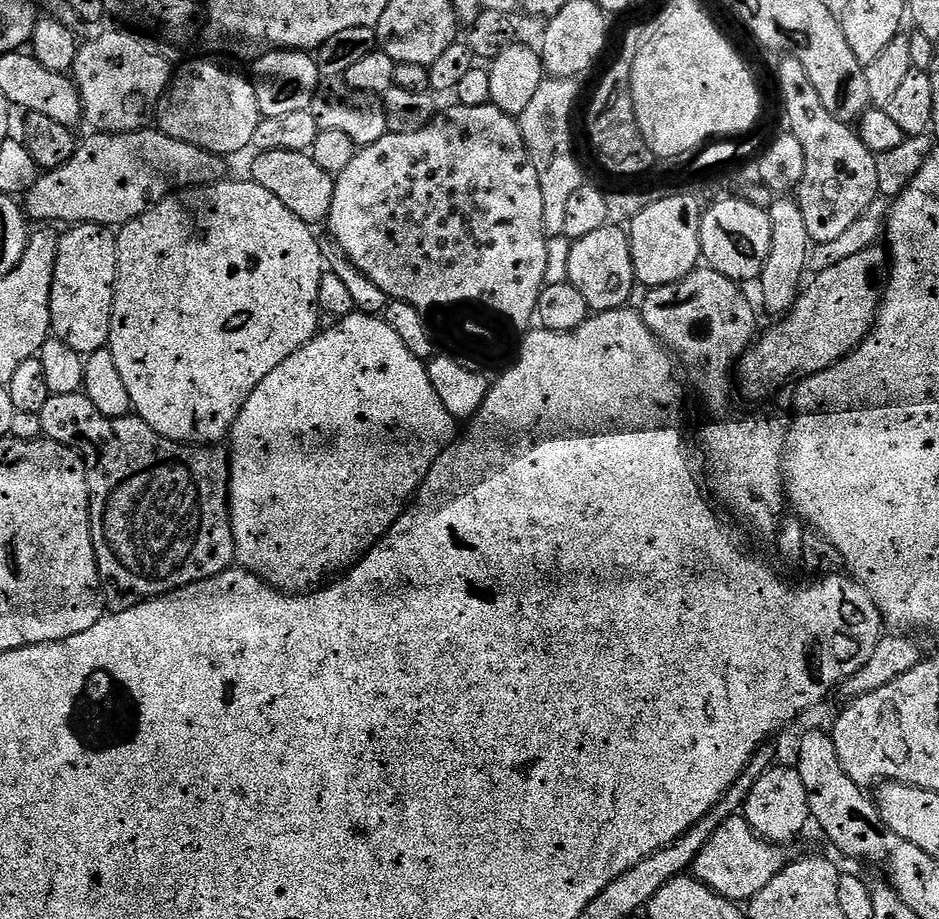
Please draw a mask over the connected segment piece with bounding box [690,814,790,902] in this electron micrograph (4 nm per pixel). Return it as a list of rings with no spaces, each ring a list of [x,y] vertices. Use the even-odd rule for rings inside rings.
[[[735,814],[722,822],[690,867],[691,875],[719,896],[737,902],[751,902],[790,862],[789,849],[757,836],[743,815]]]

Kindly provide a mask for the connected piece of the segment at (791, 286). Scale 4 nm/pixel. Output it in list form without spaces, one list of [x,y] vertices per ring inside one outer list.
[[[776,198],[766,209],[770,218],[770,254],[758,281],[760,292],[764,295],[764,308],[768,312],[783,314],[792,309],[792,303],[802,291],[804,272],[809,267],[809,251],[813,247],[810,234],[806,234],[806,222],[802,218],[799,199]]]

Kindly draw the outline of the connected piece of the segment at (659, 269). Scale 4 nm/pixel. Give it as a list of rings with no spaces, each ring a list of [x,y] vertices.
[[[667,194],[660,202],[647,206],[640,214],[633,218],[628,232],[628,241],[632,251],[634,262],[634,274],[637,285],[645,289],[657,288],[658,286],[670,286],[670,282],[678,282],[686,278],[695,268],[701,267],[702,257],[700,254],[700,217],[702,205],[694,197],[681,194]]]

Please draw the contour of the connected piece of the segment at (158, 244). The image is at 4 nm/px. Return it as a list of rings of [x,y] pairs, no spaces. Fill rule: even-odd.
[[[225,178],[219,184],[205,184],[203,188],[189,188],[167,196],[161,204],[154,205],[149,212],[134,218],[129,224],[123,225],[116,232],[116,287],[114,289],[116,297],[112,303],[112,325],[110,326],[108,348],[114,354],[114,362],[118,366],[118,371],[122,373],[122,382],[126,386],[126,391],[130,394],[132,412],[139,416],[142,422],[146,422],[146,426],[153,428],[159,436],[177,440],[180,444],[195,444],[197,446],[219,445],[221,443],[220,439],[223,436],[225,439],[231,433],[232,424],[238,418],[240,407],[244,405],[249,394],[256,389],[258,382],[262,382],[262,378],[266,378],[266,374],[270,374],[273,370],[278,370],[278,366],[282,366],[282,362],[286,362],[286,358],[290,358],[290,354],[294,354],[303,344],[310,342],[321,327],[322,313],[318,302],[318,282],[322,282],[322,274],[326,271],[326,261],[321,241],[319,239],[316,241],[314,234],[316,232],[306,222],[302,222],[301,218],[298,218],[289,207],[284,206],[281,199],[276,198],[274,194],[270,194],[270,191],[266,190],[265,187],[253,183],[248,178],[244,178],[244,180],[232,179]]]

